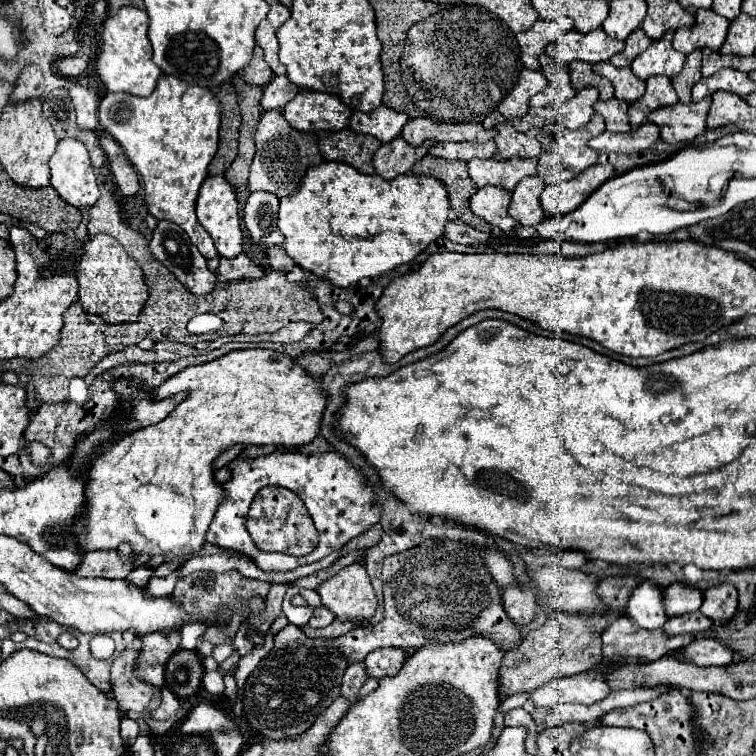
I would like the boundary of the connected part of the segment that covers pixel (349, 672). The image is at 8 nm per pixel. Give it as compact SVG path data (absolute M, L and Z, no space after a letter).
M354 661L348 665L344 679L342 679L342 695L346 695L352 703L358 699L358 691L368 679L366 675L366 663L364 661Z

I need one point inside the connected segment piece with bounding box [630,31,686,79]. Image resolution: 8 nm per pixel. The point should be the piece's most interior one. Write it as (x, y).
(660, 58)

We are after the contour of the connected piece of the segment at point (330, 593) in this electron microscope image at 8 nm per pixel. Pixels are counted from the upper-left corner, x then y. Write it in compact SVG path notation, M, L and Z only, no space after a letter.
M362 563L344 567L316 591L322 597L322 605L340 619L356 621L372 617L378 605L370 577Z

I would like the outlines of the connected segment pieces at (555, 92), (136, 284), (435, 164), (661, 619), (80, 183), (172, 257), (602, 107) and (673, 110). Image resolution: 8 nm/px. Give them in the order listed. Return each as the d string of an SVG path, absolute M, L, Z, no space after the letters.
M548 55L540 57L540 65L542 65L540 71L544 73L548 85L530 99L530 107L544 107L556 101L568 101L576 95L576 89L570 83L570 73L566 65L552 61L552 57Z
M94 235L84 243L84 255L76 269L76 279L80 285L80 303L88 313L100 315L108 323L136 321L146 299L148 289L142 279L140 265L130 259L110 235Z
M426 155L422 161L418 161L412 167L412 173L424 173L424 175L432 175L440 179L448 189L452 211L456 213L460 221L468 223L470 227L476 227L478 231L492 229L484 219L480 219L478 215L470 211L470 197L476 193L478 187L470 181L468 167L464 161L450 161L450 159Z
M654 581L640 583L640 589L628 601L628 619L642 629L660 629L670 619L664 605L664 589L660 591Z
M70 137L60 139L48 167L50 185L66 203L74 207L90 207L98 201L100 191L96 185L96 175L82 141Z
M160 221L158 227L156 227L156 231L154 231L154 237L152 237L152 241L150 241L150 251L152 251L152 255L154 255L160 263L164 263L164 265L170 269L170 273L174 273L174 277L176 277L190 293L194 293L194 295L208 295L208 293L214 291L214 287L216 287L216 275L208 269L206 259L204 259L202 253L192 245L190 237L186 235L186 231L184 231L180 225L176 225L176 223L172 223L172 221Z
M612 97L608 101L596 101L594 111L604 115L608 131L614 131L614 133L632 131L630 123L628 123L628 115L626 115L626 111L628 111L628 103L626 101L620 101L616 97Z
M710 97L700 103L676 103L656 109L648 115L648 121L660 127L660 135L666 143L692 141L706 131L706 115L710 109Z

